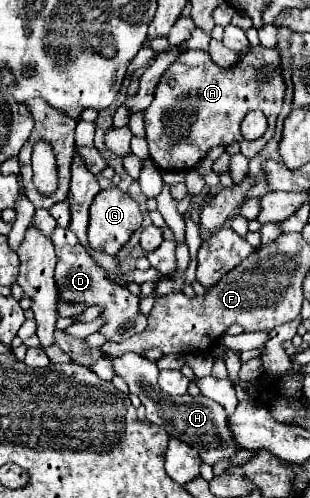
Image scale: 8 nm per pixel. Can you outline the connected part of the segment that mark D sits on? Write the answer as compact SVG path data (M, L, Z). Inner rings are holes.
M56 227L54 233L50 235L50 241L56 247L58 255L58 265L56 265L56 283L60 285L60 301L70 301L70 303L84 303L84 305L100 305L104 307L102 317L106 319L106 325L100 329L110 341L126 341L128 337L140 333L146 325L146 317L140 315L138 305L140 299L132 295L126 287L114 285L106 279L106 271L102 271L92 257L88 257L88 251L76 241L76 235L70 229Z

